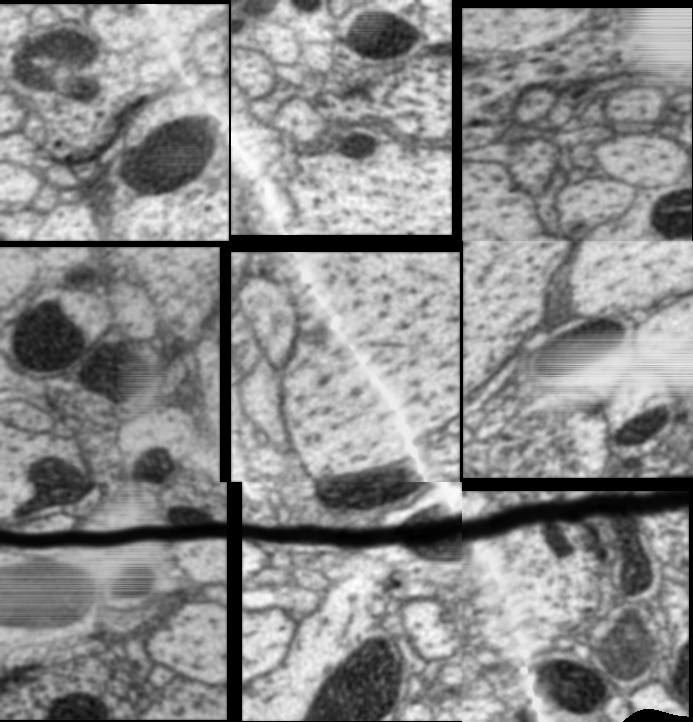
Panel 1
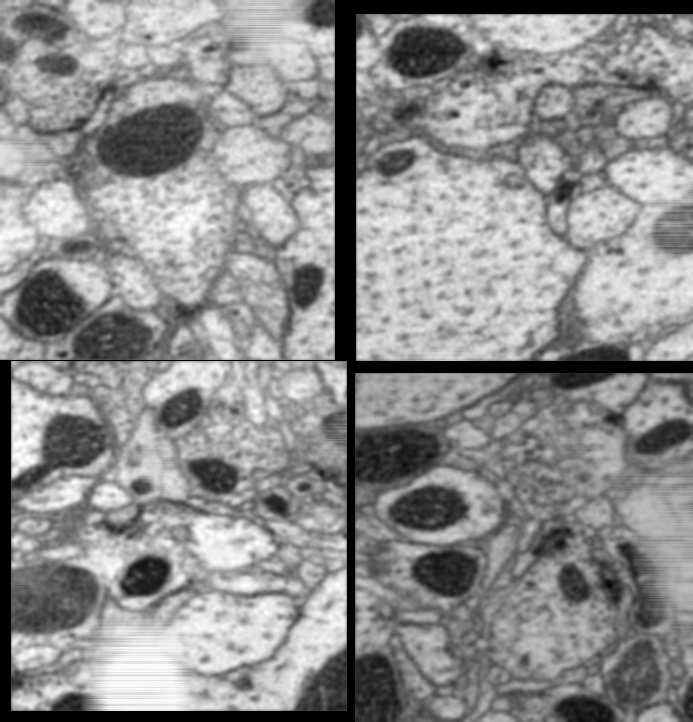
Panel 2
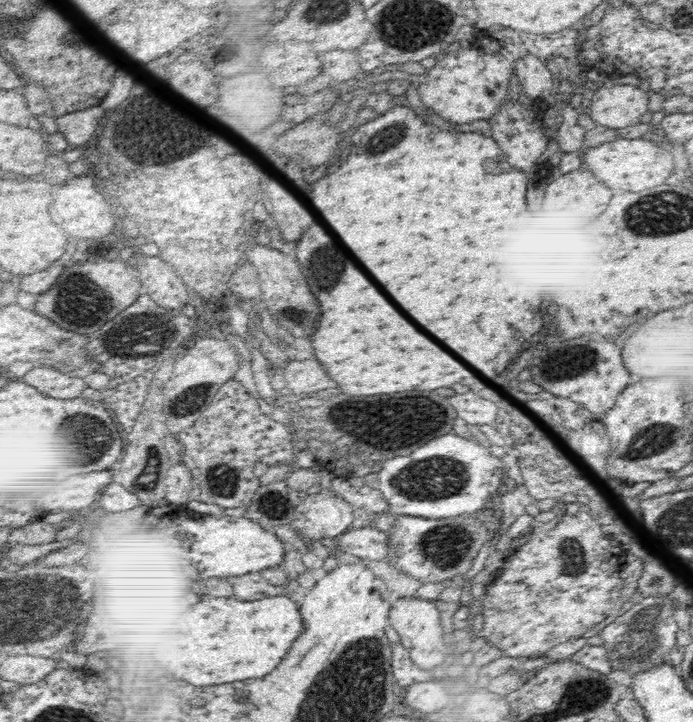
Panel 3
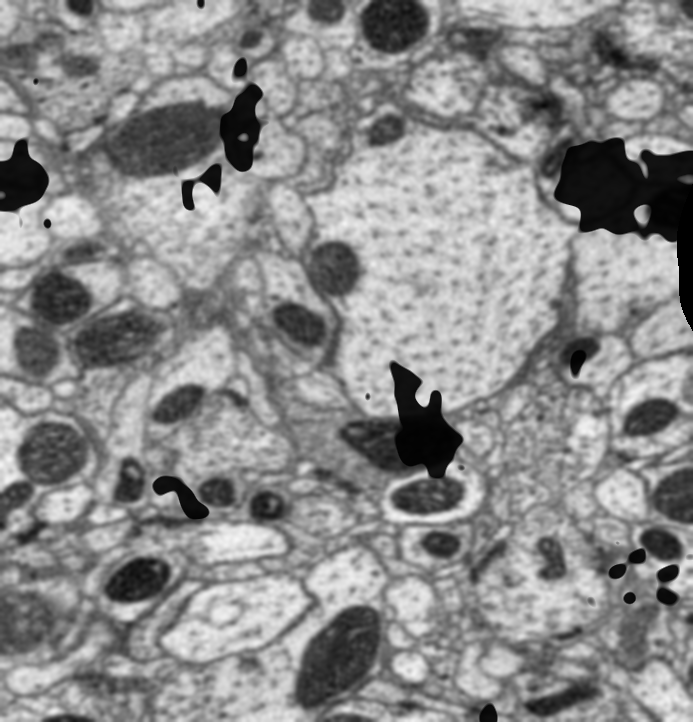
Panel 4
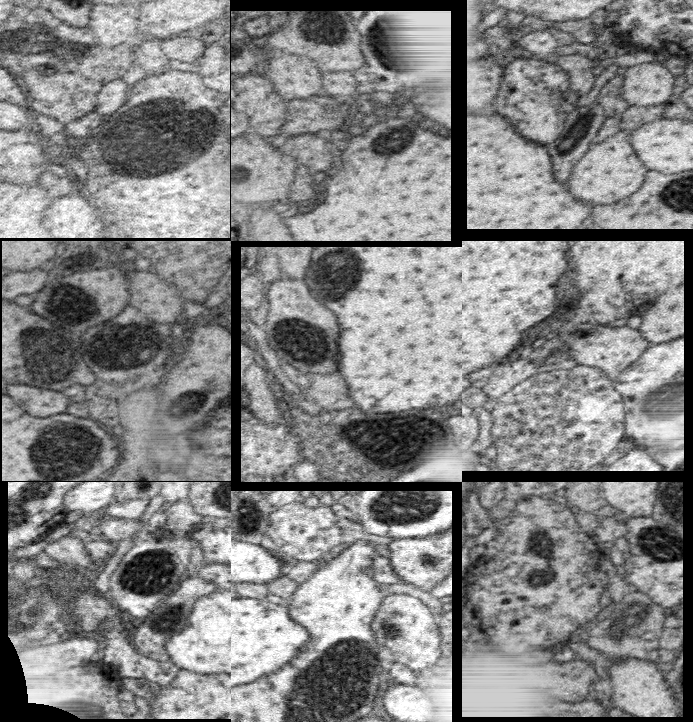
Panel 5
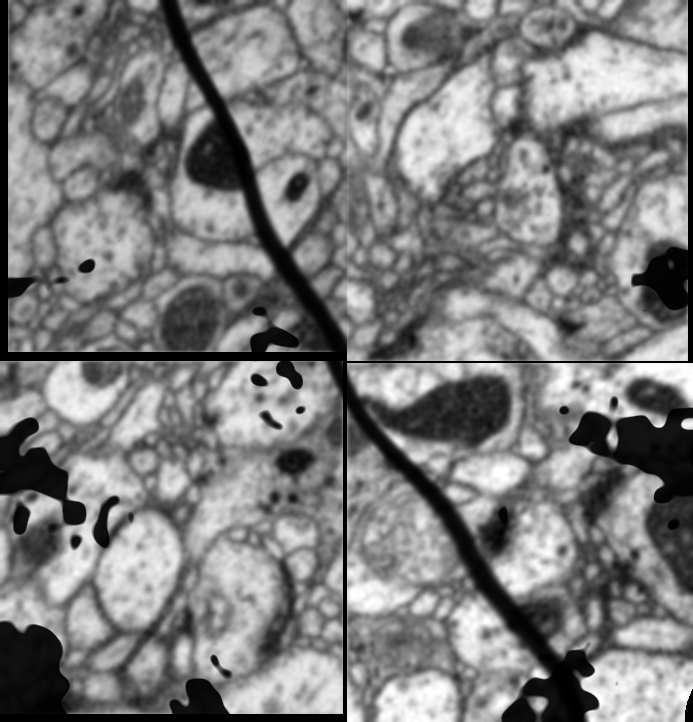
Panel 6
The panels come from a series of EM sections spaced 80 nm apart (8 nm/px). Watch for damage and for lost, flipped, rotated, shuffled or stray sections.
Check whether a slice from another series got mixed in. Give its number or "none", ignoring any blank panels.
6

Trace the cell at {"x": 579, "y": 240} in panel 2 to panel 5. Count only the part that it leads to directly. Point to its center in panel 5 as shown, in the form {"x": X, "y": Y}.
{"x": 611, "y": 171}

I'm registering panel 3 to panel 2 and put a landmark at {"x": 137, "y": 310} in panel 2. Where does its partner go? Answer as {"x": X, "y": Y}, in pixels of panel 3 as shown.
{"x": 163, "y": 305}

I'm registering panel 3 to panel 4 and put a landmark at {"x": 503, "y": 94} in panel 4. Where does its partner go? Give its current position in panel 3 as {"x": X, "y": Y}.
{"x": 513, "y": 94}

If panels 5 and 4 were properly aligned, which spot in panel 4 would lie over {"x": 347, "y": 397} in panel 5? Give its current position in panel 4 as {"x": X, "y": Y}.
{"x": 357, "y": 398}

